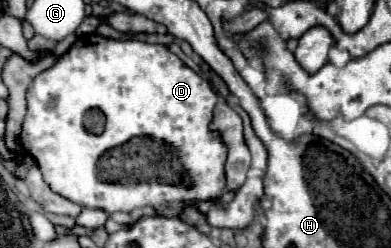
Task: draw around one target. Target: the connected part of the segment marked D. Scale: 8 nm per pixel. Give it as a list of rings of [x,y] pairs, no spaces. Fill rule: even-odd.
[[[98,33],[82,35],[50,69],[34,77],[26,101],[28,109],[20,133],[22,153],[36,159],[42,177],[52,191],[82,207],[94,207],[106,213],[130,213],[144,207],[156,209],[164,201],[206,201],[224,193],[226,149],[218,133],[208,129],[216,105],[216,93],[208,81],[186,67],[164,45],[152,45],[138,39],[116,41]],[[92,109],[106,117],[100,135],[84,129],[84,119],[88,119],[88,111]]]

